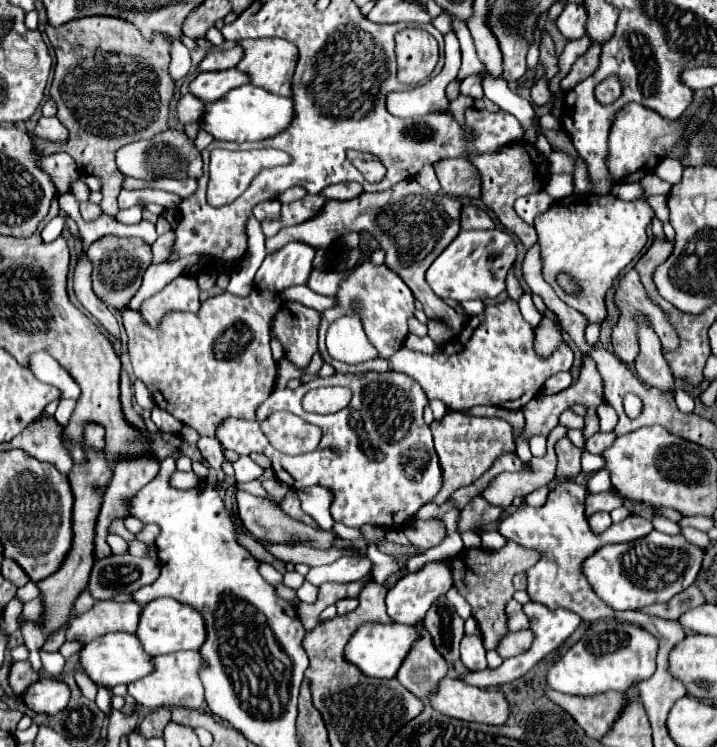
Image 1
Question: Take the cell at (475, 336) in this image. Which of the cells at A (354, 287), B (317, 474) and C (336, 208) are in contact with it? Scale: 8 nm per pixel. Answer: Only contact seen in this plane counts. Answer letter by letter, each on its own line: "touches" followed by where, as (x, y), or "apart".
A: touches (390, 356)
B: touches (414, 381)
C: touches (463, 327)

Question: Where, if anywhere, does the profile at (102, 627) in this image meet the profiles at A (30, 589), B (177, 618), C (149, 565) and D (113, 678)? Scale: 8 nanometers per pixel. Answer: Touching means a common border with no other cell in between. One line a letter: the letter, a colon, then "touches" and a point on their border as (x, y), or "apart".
A: apart
B: touches (139, 618)
C: touches (104, 600)
D: touches (109, 633)

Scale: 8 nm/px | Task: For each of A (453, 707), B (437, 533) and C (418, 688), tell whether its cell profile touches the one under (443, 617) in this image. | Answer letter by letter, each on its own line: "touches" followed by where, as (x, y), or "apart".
A: touches (453, 677)
B: apart
C: touches (435, 647)

